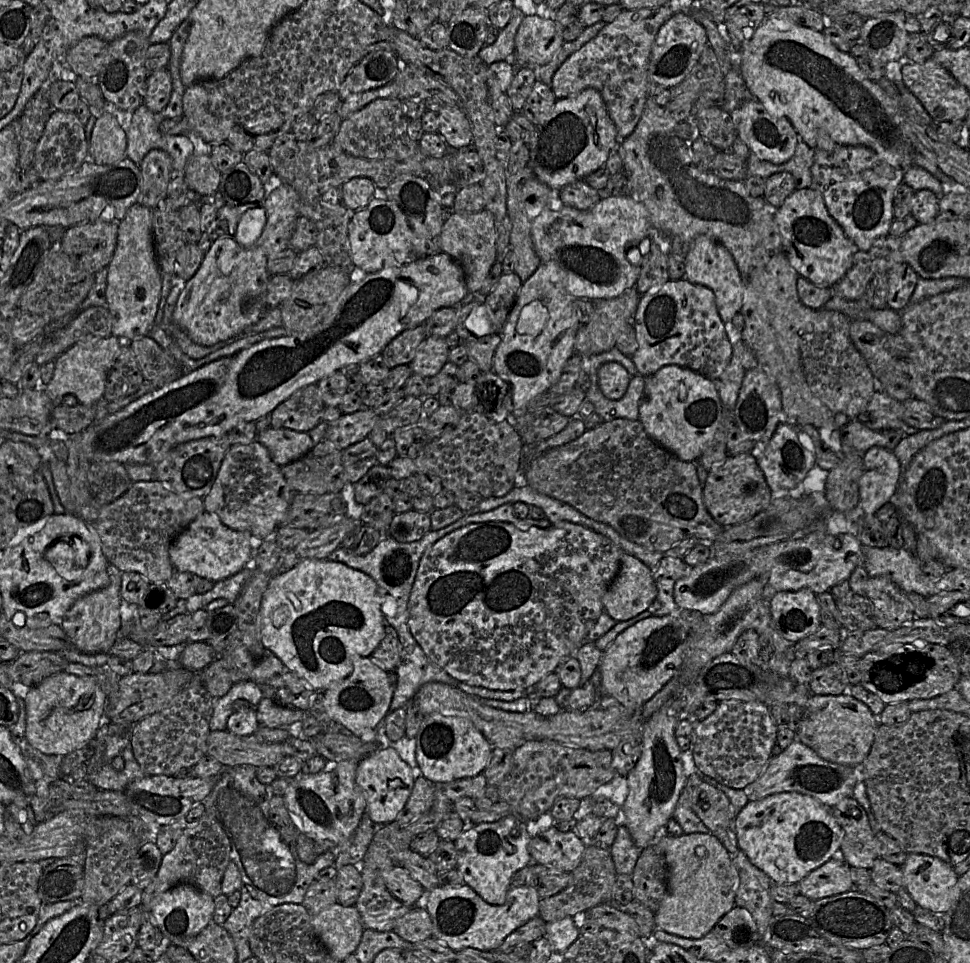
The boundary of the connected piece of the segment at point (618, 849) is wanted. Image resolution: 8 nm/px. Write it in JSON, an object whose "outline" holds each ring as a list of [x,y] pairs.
{"outline":[[[620,810],[619,815],[614,821],[618,828],[616,837],[610,848],[610,853],[615,870],[617,874],[631,876],[642,850],[636,846],[627,827],[621,825],[623,824],[622,810]]]}

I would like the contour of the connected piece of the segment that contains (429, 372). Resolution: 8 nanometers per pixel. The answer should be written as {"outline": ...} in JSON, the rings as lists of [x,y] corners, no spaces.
{"outline":[[[428,336],[409,364],[412,373],[423,378],[435,376],[448,362],[450,349],[445,338]]]}

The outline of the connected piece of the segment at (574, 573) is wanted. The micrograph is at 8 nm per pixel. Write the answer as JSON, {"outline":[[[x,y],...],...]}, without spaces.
{"outline":[[[480,522],[454,530],[437,540],[424,552],[409,597],[408,625],[411,634],[426,656],[458,683],[490,690],[529,690],[557,670],[562,661],[573,657],[586,642],[589,631],[603,613],[602,597],[617,575],[624,552],[607,537],[584,526],[557,522],[549,528],[530,527],[521,530],[508,522]]]}

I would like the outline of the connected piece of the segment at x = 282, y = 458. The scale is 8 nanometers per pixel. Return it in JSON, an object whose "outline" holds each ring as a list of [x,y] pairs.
{"outline":[[[269,427],[257,434],[257,440],[267,448],[279,467],[302,458],[316,445],[307,432],[286,428]]]}

